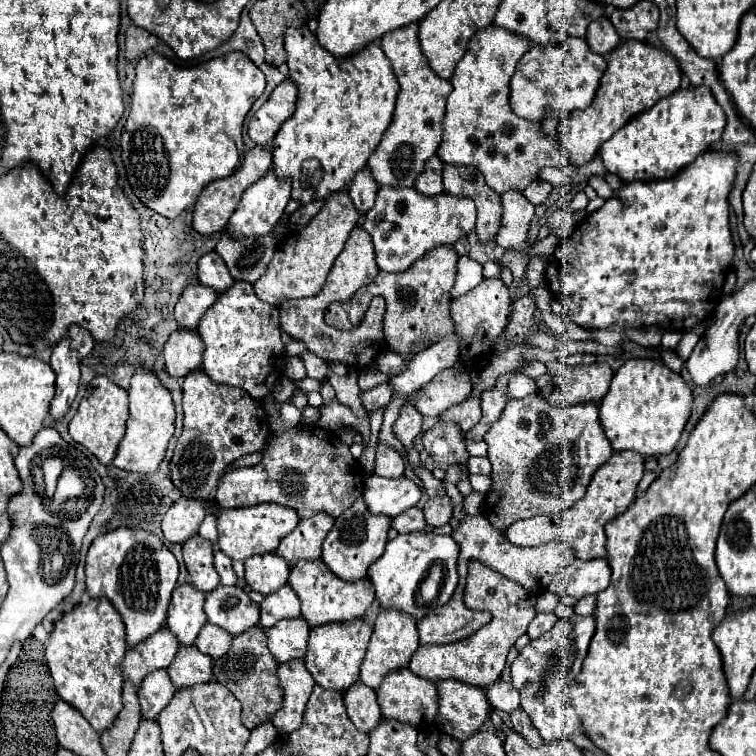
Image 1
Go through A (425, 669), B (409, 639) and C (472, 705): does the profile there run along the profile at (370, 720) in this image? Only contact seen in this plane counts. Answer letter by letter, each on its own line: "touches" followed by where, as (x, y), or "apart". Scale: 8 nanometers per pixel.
A: apart
B: touches (366, 685)
C: apart

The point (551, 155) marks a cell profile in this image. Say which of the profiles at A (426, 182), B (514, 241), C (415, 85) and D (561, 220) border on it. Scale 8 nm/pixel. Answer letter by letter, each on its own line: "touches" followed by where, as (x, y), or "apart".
A: touches (439, 158)
B: touches (511, 190)
C: touches (444, 116)
D: apart

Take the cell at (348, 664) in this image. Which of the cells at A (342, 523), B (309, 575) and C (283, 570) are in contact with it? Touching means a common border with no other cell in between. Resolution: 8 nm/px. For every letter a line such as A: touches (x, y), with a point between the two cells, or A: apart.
A: apart
B: touches (335, 622)
C: apart

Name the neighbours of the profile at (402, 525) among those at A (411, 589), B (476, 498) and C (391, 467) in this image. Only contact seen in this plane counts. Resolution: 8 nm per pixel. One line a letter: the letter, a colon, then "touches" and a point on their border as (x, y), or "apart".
A: touches (410, 532)
B: apart
C: apart

